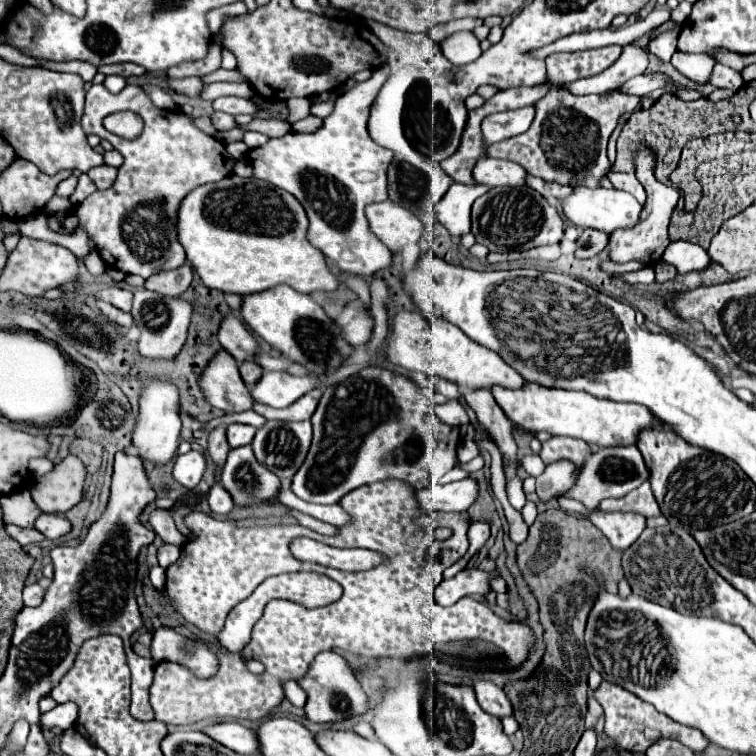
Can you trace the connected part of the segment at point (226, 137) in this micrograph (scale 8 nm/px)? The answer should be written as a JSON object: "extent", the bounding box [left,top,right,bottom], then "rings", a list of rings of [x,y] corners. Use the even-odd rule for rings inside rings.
{"extent":[213,127,245,144],"rings":[[[236,127],[228,131],[218,131],[213,135],[213,137],[224,144],[229,144],[241,141],[244,133],[245,130]]]}

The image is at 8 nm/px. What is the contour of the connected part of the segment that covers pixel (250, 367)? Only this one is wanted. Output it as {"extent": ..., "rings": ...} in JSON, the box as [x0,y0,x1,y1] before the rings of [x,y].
{"extent":[240,361,262,387],"rings":[[[244,361],[240,363],[240,375],[242,375],[242,381],[252,387],[260,377],[262,377],[262,367],[258,363],[252,363],[252,361]]]}

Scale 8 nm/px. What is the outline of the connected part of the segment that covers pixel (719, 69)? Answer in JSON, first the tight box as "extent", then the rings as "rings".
{"extent":[710,63,744,91],"rings":[[[716,63],[714,73],[712,73],[712,81],[710,81],[710,83],[712,83],[714,87],[720,87],[720,89],[732,89],[732,91],[738,91],[738,87],[740,87],[744,81],[742,81],[742,77],[740,77],[734,69]]]}

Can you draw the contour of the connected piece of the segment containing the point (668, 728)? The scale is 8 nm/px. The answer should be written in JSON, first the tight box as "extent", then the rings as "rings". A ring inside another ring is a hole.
{"extent":[592,681,708,753],"rings":[[[602,681],[600,687],[592,693],[592,697],[604,707],[604,715],[606,715],[604,731],[606,731],[606,735],[614,737],[618,741],[618,745],[622,749],[626,749],[626,751],[644,753],[660,737],[672,737],[672,739],[684,743],[686,747],[690,747],[694,753],[702,753],[706,749],[706,745],[708,745],[708,739],[698,729],[682,725],[678,721],[672,721],[668,715],[656,711],[646,701],[640,701],[640,697],[636,697],[634,693],[628,693],[624,687],[618,687],[618,685],[612,685],[608,681]]]}

